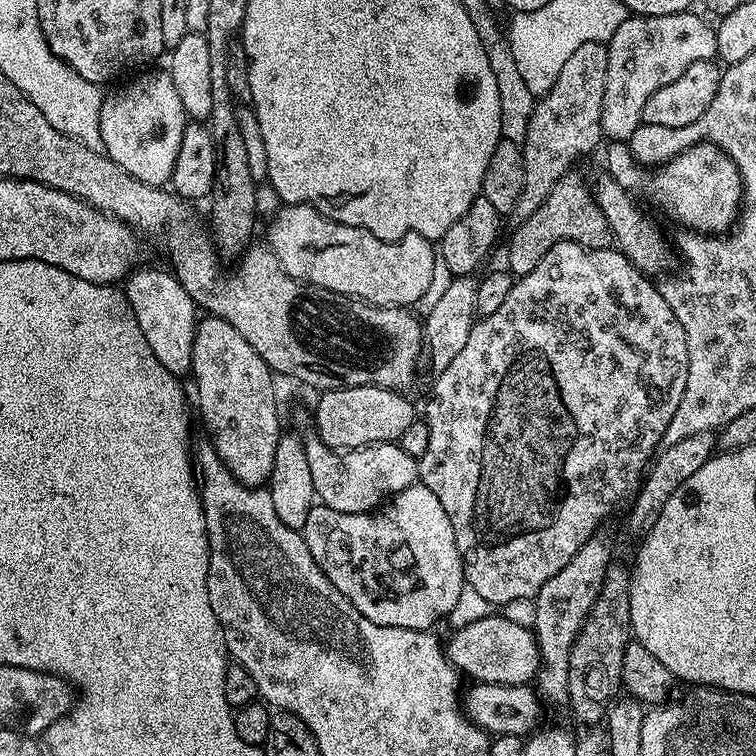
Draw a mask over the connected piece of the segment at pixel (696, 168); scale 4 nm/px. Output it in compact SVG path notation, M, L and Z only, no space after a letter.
M622 140L611 141L607 145L608 164L606 170L618 182L633 194L645 192L662 211L668 216L673 216L685 229L705 234L724 234L735 225L742 207L744 198L744 179L740 177L740 167L726 155L717 144L703 143L693 144L691 148L680 152L673 160L667 160L665 164L655 165L649 170L632 157L627 143Z

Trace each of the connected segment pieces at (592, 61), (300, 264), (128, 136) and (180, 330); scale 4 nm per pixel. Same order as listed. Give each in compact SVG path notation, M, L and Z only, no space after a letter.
M585 42L570 54L554 86L537 99L522 145L526 178L522 182L522 194L518 194L518 202L511 213L517 221L530 218L530 214L546 202L546 194L550 194L558 181L573 171L572 163L579 156L594 151L602 141L602 94L607 65L607 44Z
M284 204L281 209L268 228L266 243L284 267L284 272L295 280L303 280L309 286L337 292L339 296L364 300L367 304L377 304L383 308L402 308L419 305L422 294L426 294L426 289L434 279L437 249L433 241L417 232L407 232L401 240L379 240L374 238L374 234L358 226L346 226L342 222L326 219L321 212L308 204Z
M144 70L141 76L133 78L129 84L121 86L117 92L108 92L102 102L102 110L100 111L100 129L102 130L102 142L104 143L103 151L114 162L118 162L118 166L122 166L122 170L126 170L126 174L130 174L138 182L146 182L150 186L159 188L167 185L171 181L174 174L174 162L178 162L178 146L182 146L182 134L184 133L185 126L190 122L190 117L182 110L182 102L178 98L178 89L174 86L174 78L170 78L170 74L166 70L160 72L148 72L152 70Z
M139 268L127 277L122 288L128 310L136 320L138 330L142 330L142 338L146 338L146 346L150 346L154 358L158 358L158 362L162 362L162 366L166 366L166 370L170 370L173 376L187 377L192 370L194 334L198 323L196 303L190 298L190 294L186 294L171 271Z

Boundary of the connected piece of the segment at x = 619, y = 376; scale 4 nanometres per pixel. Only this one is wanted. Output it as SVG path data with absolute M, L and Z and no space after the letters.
M560 240L546 250L530 274L513 283L499 310L477 319L470 330L470 338L466 338L466 346L462 346L454 362L435 377L426 415L426 454L418 458L418 480L438 494L438 502L442 502L442 510L446 510L450 518L450 526L454 526L454 542L464 563L466 584L494 606L503 606L512 599L533 599L540 588L582 550L584 543L601 531L600 523L619 504L627 505L637 495L661 447L666 426L670 426L670 418L674 418L674 410L678 410L678 402L682 402L686 390L688 343L686 330L682 330L682 322L678 322L674 310L670 310L670 302L666 302L659 287L648 280L651 279L639 272L615 247L587 248L578 242Z

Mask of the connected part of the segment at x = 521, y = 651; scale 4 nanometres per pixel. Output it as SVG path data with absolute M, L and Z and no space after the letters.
M502 614L480 618L476 622L455 629L446 640L448 661L456 671L469 676L469 681L482 684L526 684L535 681L540 671L540 651L536 634L531 627L510 622Z

